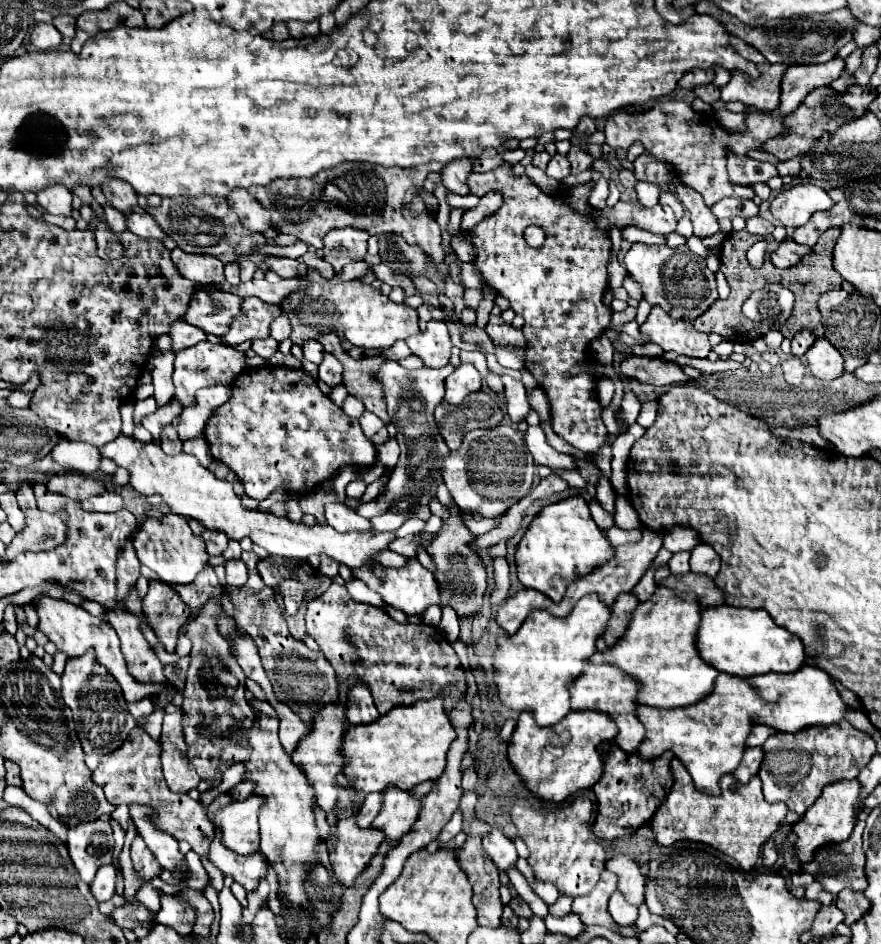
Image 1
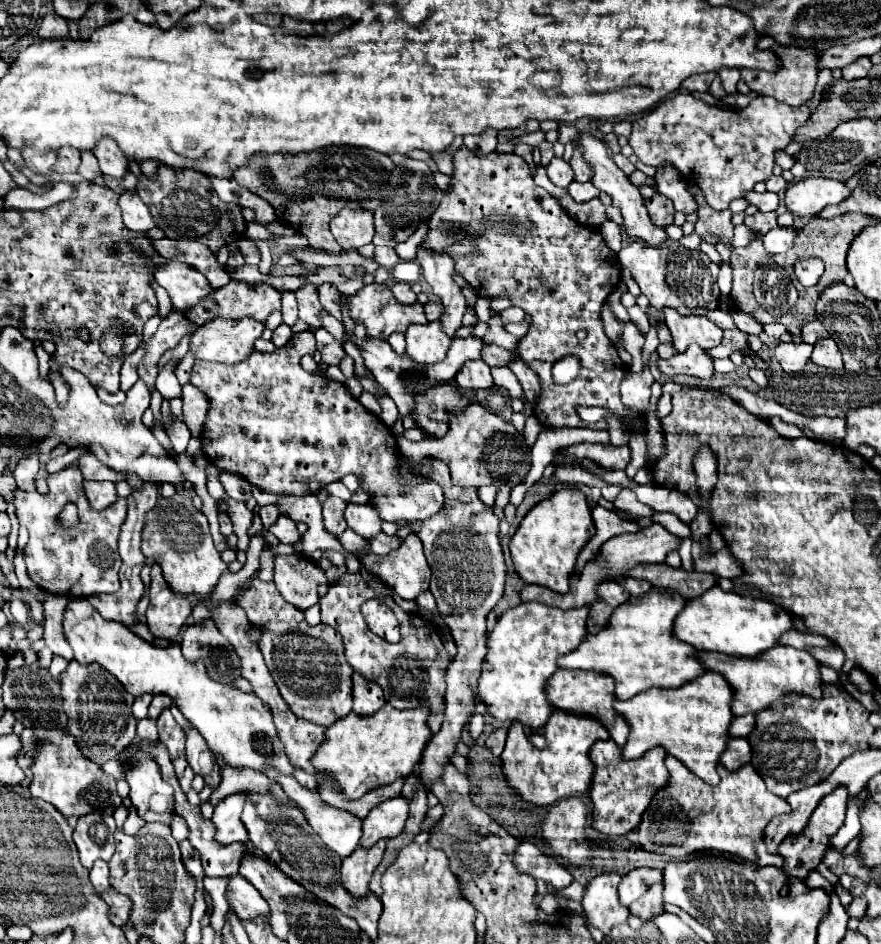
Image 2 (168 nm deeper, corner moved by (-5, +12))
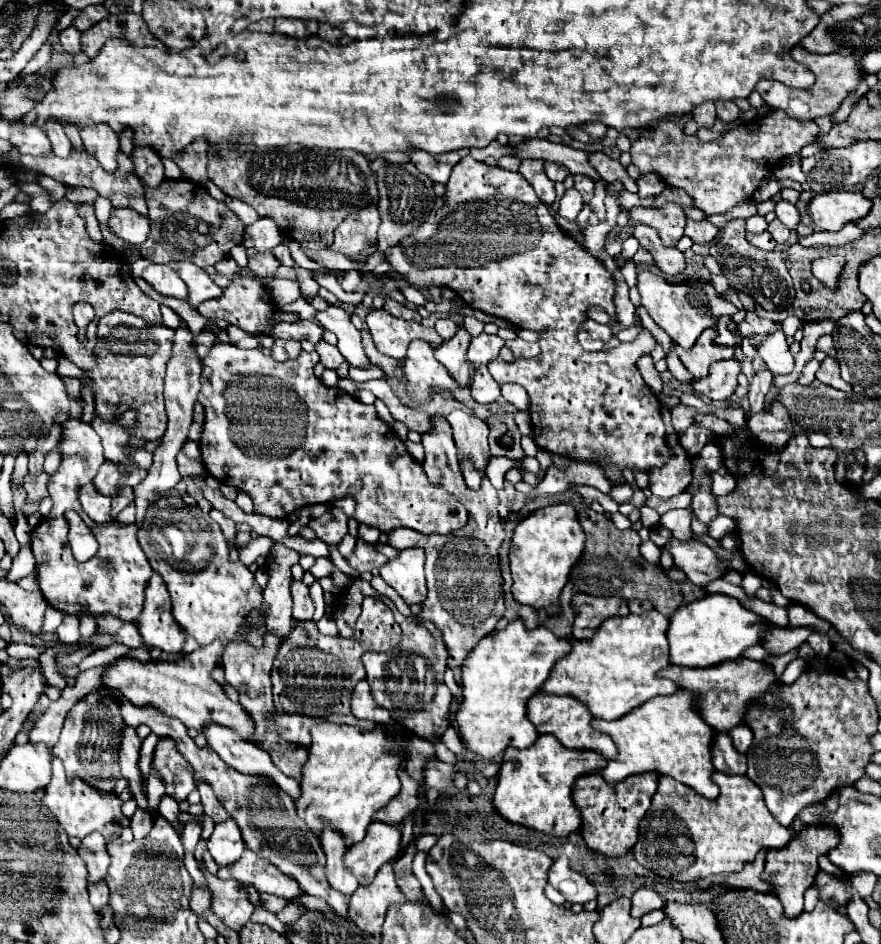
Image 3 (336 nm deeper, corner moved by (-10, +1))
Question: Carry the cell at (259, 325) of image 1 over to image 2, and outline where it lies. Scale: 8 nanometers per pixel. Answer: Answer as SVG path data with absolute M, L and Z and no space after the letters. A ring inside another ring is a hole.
M231 280L227 286L215 290L213 296L205 296L205 300L201 300L201 304L197 304L197 308L189 308L189 312L183 312L183 314L189 320L193 320L197 326L203 326L205 322L215 320L219 316L225 316L225 318L249 316L249 318L265 322L267 316L277 308L281 308L281 294L273 286L269 286L269 284L247 284L247 282Z

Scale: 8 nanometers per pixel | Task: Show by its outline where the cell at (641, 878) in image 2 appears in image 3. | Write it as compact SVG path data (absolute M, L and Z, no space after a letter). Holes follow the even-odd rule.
M640 887L634 895L632 895L632 909L630 915L632 917L642 917L648 911L654 909L662 909L664 907L664 899L660 893L656 893L650 887Z

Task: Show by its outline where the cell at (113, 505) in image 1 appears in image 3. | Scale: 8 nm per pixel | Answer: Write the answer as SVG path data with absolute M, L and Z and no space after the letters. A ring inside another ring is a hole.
M92 483L80 487L80 503L92 521L96 521L96 523L108 523L110 521L112 499L100 495Z

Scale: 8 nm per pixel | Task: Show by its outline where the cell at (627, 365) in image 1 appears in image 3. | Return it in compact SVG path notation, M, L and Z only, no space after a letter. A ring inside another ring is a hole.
M734 359L716 361L716 363L712 363L706 377L692 379L692 387L694 387L696 393L706 395L708 399L726 401L738 385L738 381L736 381L738 373L740 373L740 363L738 361L734 361Z

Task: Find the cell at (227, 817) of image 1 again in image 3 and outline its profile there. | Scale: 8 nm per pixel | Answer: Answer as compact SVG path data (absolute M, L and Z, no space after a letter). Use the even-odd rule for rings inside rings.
M226 819L214 827L212 837L208 839L208 851L220 867L226 867L240 859L246 845L240 835L240 829L234 819Z

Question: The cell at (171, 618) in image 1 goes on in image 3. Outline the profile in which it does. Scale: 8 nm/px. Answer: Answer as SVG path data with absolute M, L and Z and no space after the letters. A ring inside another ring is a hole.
M154 573L146 587L146 601L140 613L138 629L148 647L158 647L164 653L180 653L186 643L186 631L172 617L170 593L164 579Z

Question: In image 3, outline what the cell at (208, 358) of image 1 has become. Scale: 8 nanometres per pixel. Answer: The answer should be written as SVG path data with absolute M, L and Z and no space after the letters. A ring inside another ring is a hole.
M278 321L272 331L264 337L270 337L270 339L296 339L296 341L302 341L302 339L310 339L312 343L318 343L322 339L322 327L318 327L314 321L298 321L298 323L286 323L286 321Z

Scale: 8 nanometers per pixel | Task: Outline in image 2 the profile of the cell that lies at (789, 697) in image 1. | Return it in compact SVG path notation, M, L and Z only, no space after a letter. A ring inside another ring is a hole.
M777 646L769 648L769 652L763 652L757 656L757 660L749 660L749 656L721 656L719 652L697 652L697 658L701 664L705 664L707 672L721 672L729 686L733 688L733 714L755 714L771 706L771 702L785 698L785 694L805 694L809 698L821 698L821 674L819 674L819 662L805 650L795 650L791 646Z

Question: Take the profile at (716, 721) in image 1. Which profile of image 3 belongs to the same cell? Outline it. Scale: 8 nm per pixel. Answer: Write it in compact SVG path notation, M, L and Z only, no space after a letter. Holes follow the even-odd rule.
M682 689L678 695L658 695L622 719L594 719L594 729L608 733L618 747L618 759L608 761L602 771L602 777L608 783L622 781L634 773L656 771L692 787L706 799L716 799L720 795L718 785L712 781L712 743L716 731L702 719L696 691Z

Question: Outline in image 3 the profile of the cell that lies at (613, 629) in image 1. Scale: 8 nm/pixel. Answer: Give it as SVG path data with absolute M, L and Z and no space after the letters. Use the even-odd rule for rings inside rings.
M576 593L572 607L576 613L572 635L576 639L588 639L606 619L628 613L626 601L620 597L594 597L586 593Z

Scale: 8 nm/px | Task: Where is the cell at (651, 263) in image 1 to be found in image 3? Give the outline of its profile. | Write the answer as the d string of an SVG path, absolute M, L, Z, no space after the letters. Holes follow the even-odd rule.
M644 269L638 273L638 289L642 295L640 303L648 309L656 325L660 325L684 349L690 349L704 329L714 327L718 323L718 317L732 315L736 311L732 303L724 301L718 295L718 291L714 289L710 281L696 279L696 281L686 281L686 283L668 283L666 279Z

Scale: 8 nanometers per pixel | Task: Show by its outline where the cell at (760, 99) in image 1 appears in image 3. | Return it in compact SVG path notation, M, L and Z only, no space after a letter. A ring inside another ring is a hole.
M796 47L792 49L792 53L798 53L798 61L802 63L802 59L806 61L804 65L810 67L810 71L816 75L816 83L808 89L792 89L786 87L778 81L758 81L756 83L756 91L762 95L762 99L774 107L774 109L784 109L790 117L794 119L816 119L828 113L834 113L842 99L860 83L862 79L862 71L858 71L856 65L856 55L838 55L838 53L830 53L830 55L818 55L818 53L806 53L804 49Z

